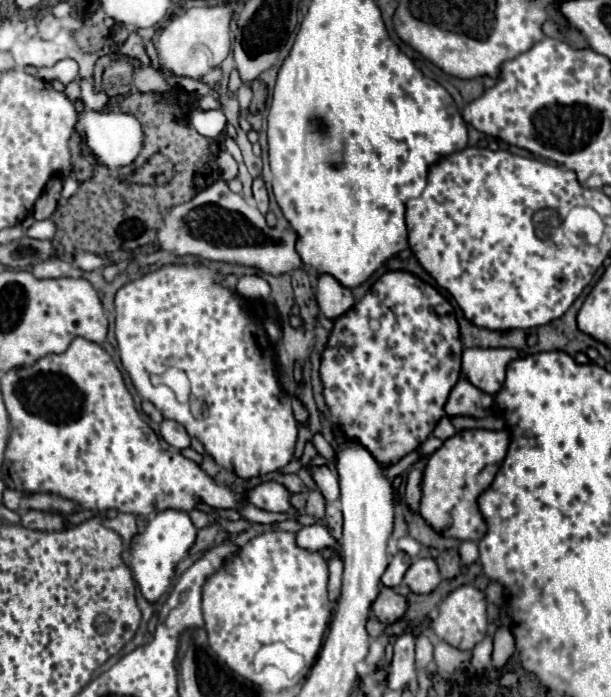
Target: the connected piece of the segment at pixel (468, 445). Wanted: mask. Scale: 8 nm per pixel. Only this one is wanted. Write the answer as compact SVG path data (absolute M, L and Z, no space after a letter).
M462 430L448 438L424 466L420 516L440 534L456 540L478 542L486 532L486 522L478 510L478 496L492 484L510 444L506 430Z

